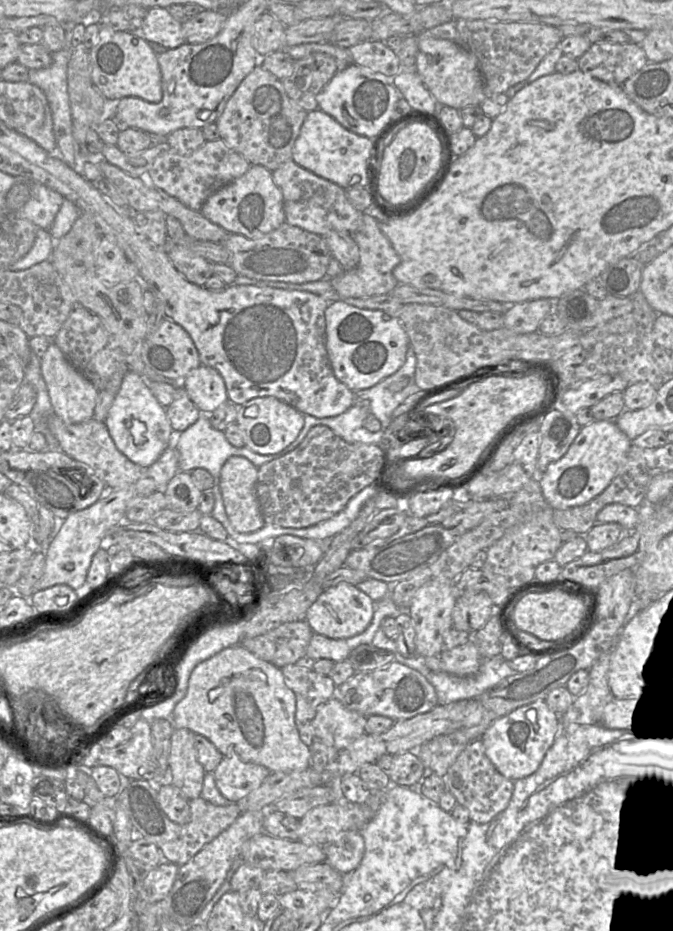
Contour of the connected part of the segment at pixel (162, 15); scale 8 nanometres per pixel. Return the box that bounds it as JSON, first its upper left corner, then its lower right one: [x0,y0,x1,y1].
[138,7,187,49]

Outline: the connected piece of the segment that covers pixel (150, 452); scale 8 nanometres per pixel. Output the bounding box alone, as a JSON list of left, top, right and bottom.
[104,372,174,468]

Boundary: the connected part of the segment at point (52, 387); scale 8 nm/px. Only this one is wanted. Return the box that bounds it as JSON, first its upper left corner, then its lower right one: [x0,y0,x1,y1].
[40,341,99,424]

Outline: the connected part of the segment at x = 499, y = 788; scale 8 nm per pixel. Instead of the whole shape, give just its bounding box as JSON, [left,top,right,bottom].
[442,739,514,824]

